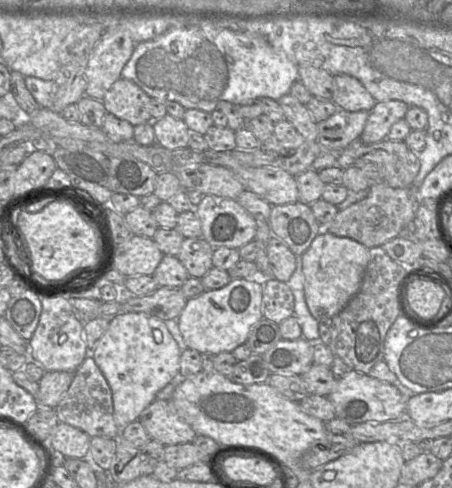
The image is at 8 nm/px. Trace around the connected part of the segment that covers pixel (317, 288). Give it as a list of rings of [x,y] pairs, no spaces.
[[[322,230],[302,253],[301,259],[305,301],[311,315],[319,321],[338,314],[359,292],[370,260],[370,249],[350,238]]]

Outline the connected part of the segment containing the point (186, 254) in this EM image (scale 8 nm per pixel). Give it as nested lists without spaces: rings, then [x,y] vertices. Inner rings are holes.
[[[202,236],[184,238],[177,257],[187,269],[189,276],[201,278],[213,267],[213,250]]]

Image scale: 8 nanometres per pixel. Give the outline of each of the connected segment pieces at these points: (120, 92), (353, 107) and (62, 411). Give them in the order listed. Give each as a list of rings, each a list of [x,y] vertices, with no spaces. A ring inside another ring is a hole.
[[[119,78],[106,92],[102,103],[107,113],[137,126],[153,121],[150,99],[133,81]]]
[[[347,74],[333,76],[334,94],[332,102],[338,109],[348,112],[369,112],[376,101],[363,85]]]
[[[90,353],[75,371],[72,383],[55,410],[59,423],[78,428],[90,438],[95,436],[119,438],[119,430],[114,421],[112,392]]]

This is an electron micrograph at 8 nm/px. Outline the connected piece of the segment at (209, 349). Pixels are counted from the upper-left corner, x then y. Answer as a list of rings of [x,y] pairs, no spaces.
[[[235,278],[218,289],[206,290],[200,295],[187,300],[176,319],[178,331],[187,348],[200,354],[232,352],[247,341],[252,327],[262,316],[263,278]]]

